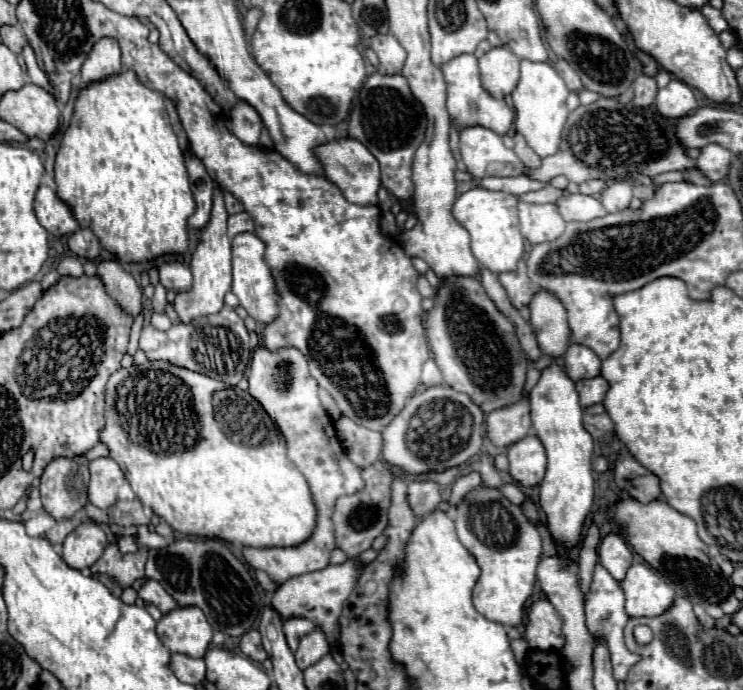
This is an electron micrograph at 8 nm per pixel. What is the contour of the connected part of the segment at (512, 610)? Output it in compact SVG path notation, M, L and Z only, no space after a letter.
M476 487L454 513L458 539L476 557L480 577L472 601L478 613L500 625L518 627L526 617L526 601L536 583L536 567L542 555L538 529L528 521L522 507L510 503L498 489Z

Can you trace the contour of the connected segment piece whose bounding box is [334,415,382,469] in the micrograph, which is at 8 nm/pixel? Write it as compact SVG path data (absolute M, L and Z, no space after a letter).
M340 417L336 423L338 439L342 441L342 447L346 449L346 455L350 461L354 461L358 467L370 467L380 459L382 451L382 435L376 431L370 431L366 427L356 425L348 417Z

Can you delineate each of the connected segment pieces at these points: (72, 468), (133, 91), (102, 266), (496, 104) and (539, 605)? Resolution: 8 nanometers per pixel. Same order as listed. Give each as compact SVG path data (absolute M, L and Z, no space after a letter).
M58 457L54 461L50 461L50 465L44 469L42 479L40 479L40 495L42 495L42 503L44 509L56 519L70 519L74 517L86 503L88 503L88 467L78 465L74 459L66 459L66 457Z
M118 73L114 77L108 77L106 81L90 85L90 87L86 87L78 93L76 107L74 107L74 117L70 121L68 131L64 133L62 147L56 155L54 171L56 171L56 195L72 209L78 225L84 227L84 229L90 229L100 239L102 247L108 249L112 255L116 255L118 261L122 261L122 263L142 263L142 261L152 261L160 255L184 255L188 251L188 217L196 211L196 203L194 203L194 195L190 193L184 155L182 155L182 151L178 147L178 141L176 141L176 135L170 127L170 119L168 119L162 95L154 93L152 89L146 89L138 81L138 77L134 77L134 73Z
M100 261L98 263L98 277L104 283L106 293L122 307L124 313L130 317L138 317L142 311L142 289L134 281L134 277L124 271L118 261Z
M458 55L438 69L442 71L442 81L446 81L446 113L452 117L450 129L453 124L458 132L462 125L486 125L488 129L494 129L500 135L508 133L514 119L514 111L506 105L504 99L498 101L484 91L480 83L478 59L474 55Z
M536 601L532 603L528 617L526 617L526 641L530 647L538 649L538 641L542 641L542 649L562 649L564 647L564 633L562 633L562 619L550 601Z

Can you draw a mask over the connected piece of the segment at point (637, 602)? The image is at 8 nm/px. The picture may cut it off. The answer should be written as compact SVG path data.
M634 563L620 581L630 617L656 617L674 603L672 587L646 563Z

